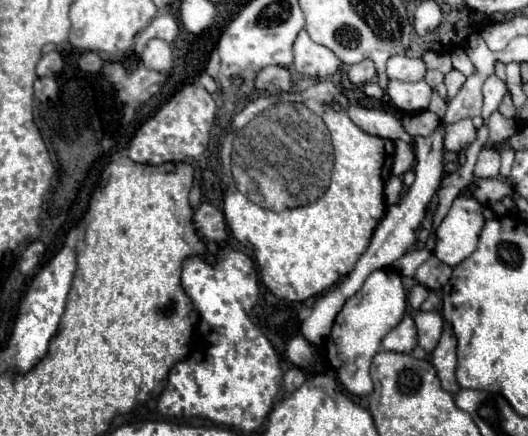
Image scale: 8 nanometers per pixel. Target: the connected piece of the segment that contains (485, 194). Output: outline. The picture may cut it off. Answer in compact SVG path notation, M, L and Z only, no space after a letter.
M476 178L476 180L472 180L468 194L474 196L474 200L478 200L480 204L490 204L490 202L502 200L504 196L510 196L512 188L508 184L504 184L502 180L496 180L496 178L490 178L490 180Z

